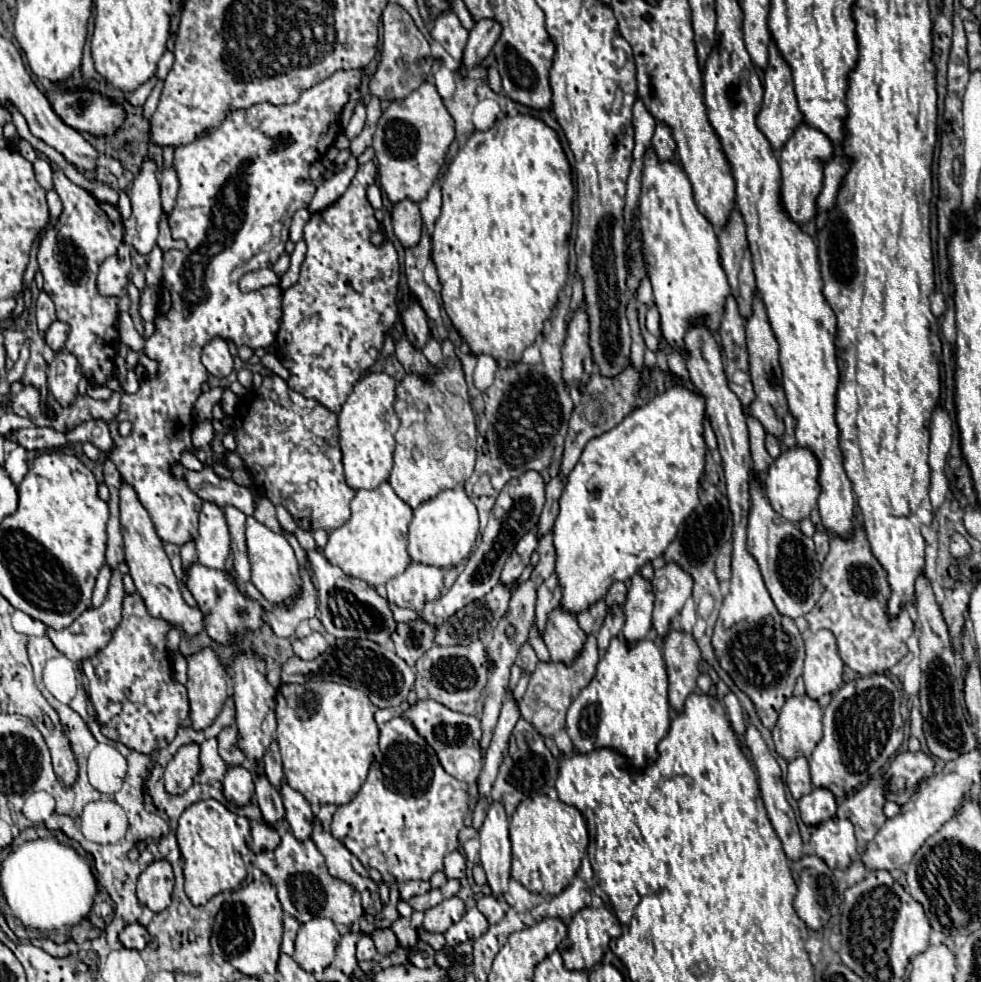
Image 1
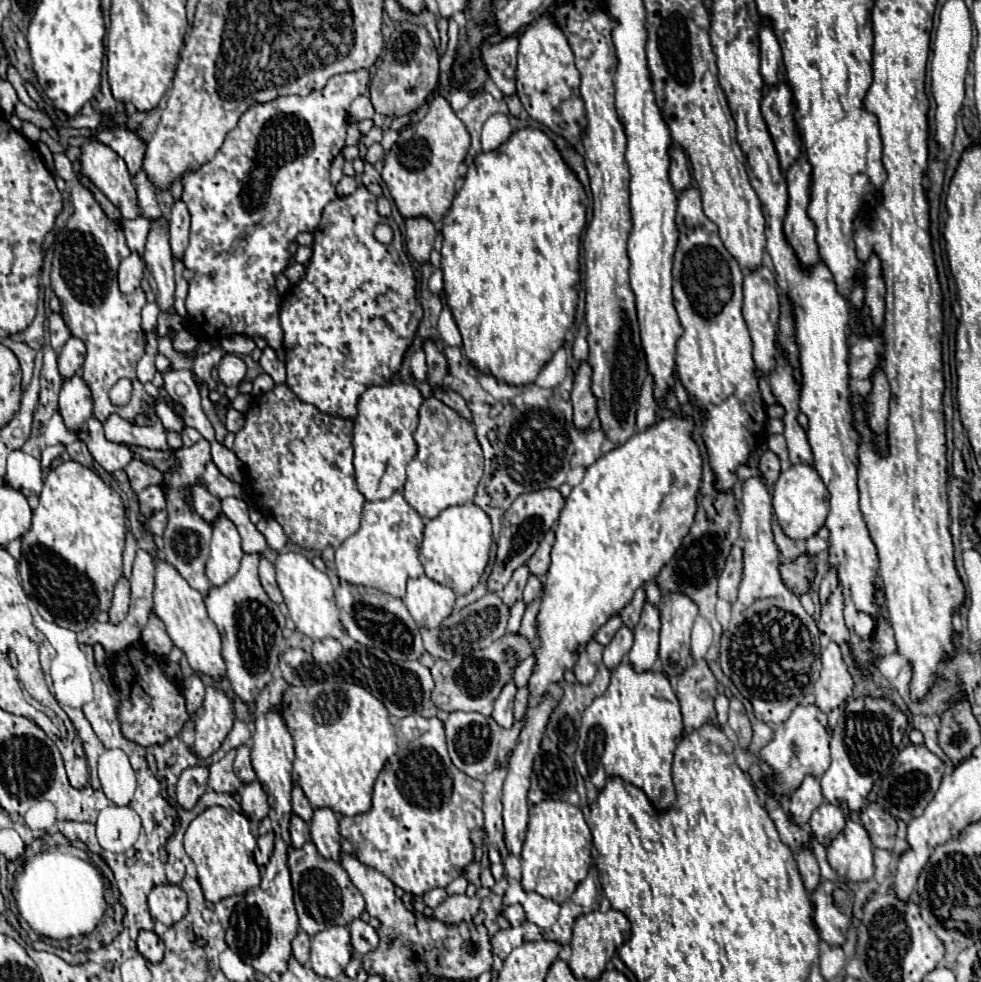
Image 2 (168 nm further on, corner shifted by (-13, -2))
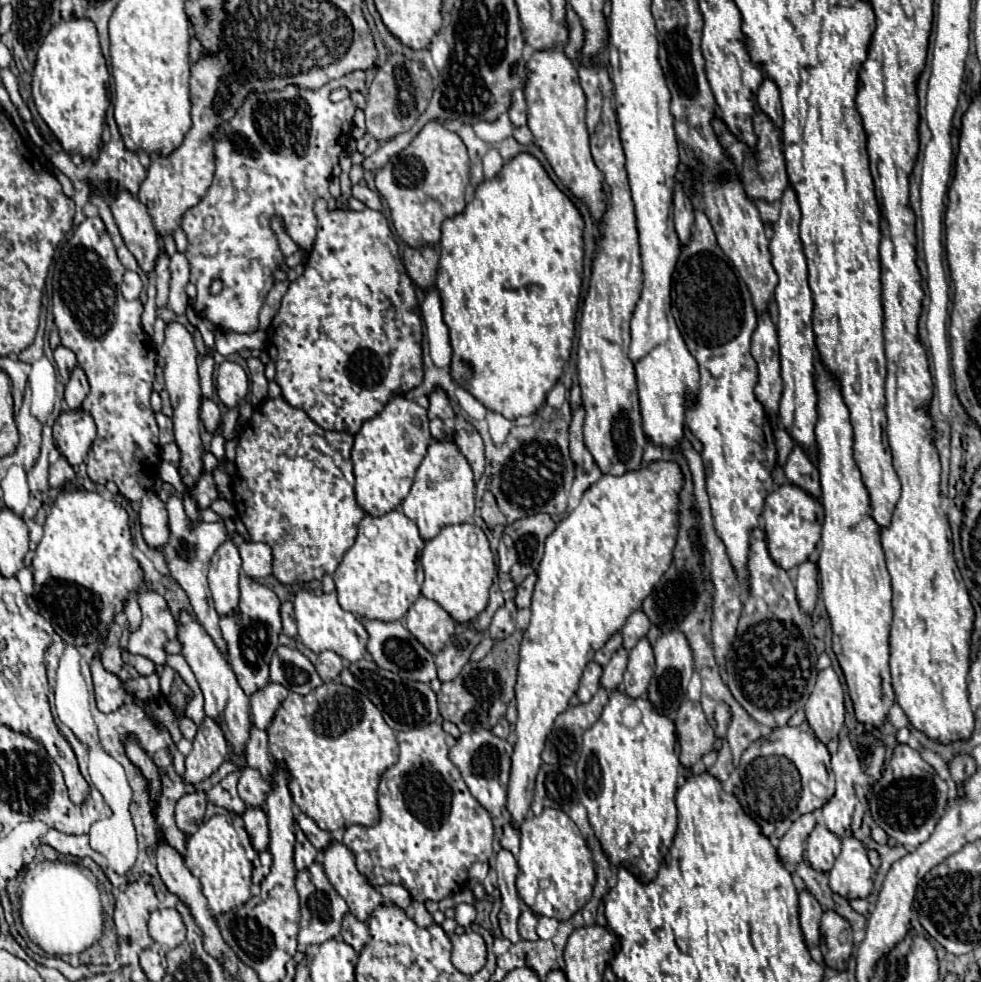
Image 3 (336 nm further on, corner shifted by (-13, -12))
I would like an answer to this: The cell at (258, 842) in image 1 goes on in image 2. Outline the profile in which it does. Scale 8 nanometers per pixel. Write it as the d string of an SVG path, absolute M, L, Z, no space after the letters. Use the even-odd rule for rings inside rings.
M267 833L260 836L257 841L257 847L254 851L254 859L259 867L265 866L274 851L274 833Z

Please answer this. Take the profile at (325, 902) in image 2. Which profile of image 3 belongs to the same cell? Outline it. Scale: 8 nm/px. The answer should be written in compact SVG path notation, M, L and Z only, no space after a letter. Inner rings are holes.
M318 861L310 869L300 871L296 875L296 889L300 895L300 909L302 909L298 943L310 947L310 945L322 945L328 939L340 939L340 923L342 923L342 915L348 913L348 905L334 891L334 887L326 879L326 873L322 871L322 865Z

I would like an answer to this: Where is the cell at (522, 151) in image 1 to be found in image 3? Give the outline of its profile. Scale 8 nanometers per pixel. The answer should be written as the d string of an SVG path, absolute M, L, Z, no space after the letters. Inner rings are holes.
M520 153L514 159L510 159L502 171L492 181L484 181L472 199L472 203L466 205L464 213L454 215L452 219L446 219L442 223L442 241L440 241L440 267L436 277L436 289L442 299L442 313L444 323L450 331L450 345L452 345L452 363L450 363L450 375L452 379L462 385L470 395L474 395L486 409L500 413L502 417L514 421L522 415L536 413L544 401L546 393L558 383L562 377L564 363L570 357L572 339L574 339L574 313L580 299L580 287L582 287L582 271L584 271L584 221L574 203L552 183L544 167L536 157L530 153Z

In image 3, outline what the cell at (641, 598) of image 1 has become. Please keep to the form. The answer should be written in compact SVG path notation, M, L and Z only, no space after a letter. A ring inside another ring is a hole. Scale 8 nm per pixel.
M642 639L632 651L624 673L624 691L630 697L642 697L654 675L654 653L646 639Z

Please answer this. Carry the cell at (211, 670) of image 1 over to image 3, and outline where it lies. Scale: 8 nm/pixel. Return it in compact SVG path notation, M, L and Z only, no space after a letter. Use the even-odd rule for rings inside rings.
M206 717L204 723L198 727L198 733L192 745L194 747L186 757L184 779L186 783L196 785L208 779L214 771L218 771L218 767L224 763L224 757L228 753L228 743L218 723Z

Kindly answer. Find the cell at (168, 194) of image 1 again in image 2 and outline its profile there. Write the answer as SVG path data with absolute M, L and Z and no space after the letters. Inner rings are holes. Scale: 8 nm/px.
M178 199L174 201L170 213L170 247L172 255L178 259L182 259L182 253L188 245L188 231L190 231L190 213L186 209L186 203Z

